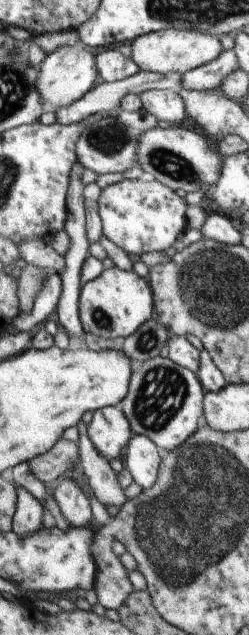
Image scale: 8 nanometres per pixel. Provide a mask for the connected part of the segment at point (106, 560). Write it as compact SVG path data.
M108 522L107 527L103 527L99 533L96 533L93 552L95 561L98 562L98 579L94 591L97 595L98 603L104 608L118 610L123 604L127 603L128 598L130 598L136 590L133 588L133 583L129 581L129 573L126 573L121 559L119 559L119 556L115 555L115 551L113 551L113 541L115 541L115 539L117 539L117 535L113 537L113 533L109 531Z

